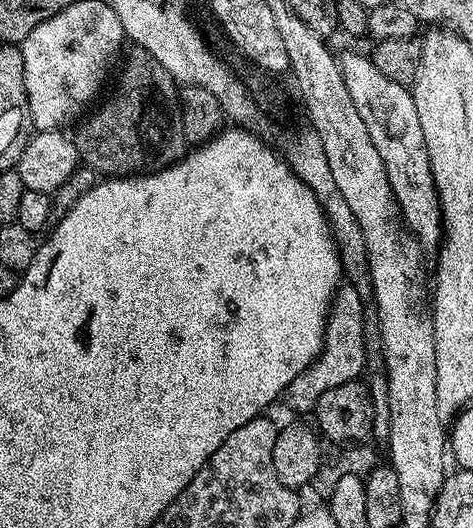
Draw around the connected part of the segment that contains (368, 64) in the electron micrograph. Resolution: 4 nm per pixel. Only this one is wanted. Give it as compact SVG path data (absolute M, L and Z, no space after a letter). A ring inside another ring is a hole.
M341 52L338 60L346 91L350 91L350 99L354 99L354 107L358 107L358 115L362 115L366 131L370 131L370 140L378 150L378 155L382 155L382 163L390 179L392 198L396 200L403 224L425 250L435 250L442 241L440 200L434 187L434 175L430 171L411 88L382 75L371 56Z

